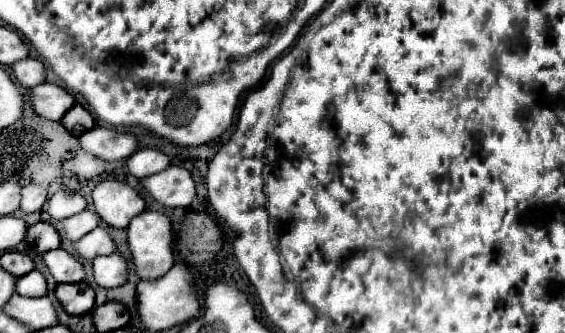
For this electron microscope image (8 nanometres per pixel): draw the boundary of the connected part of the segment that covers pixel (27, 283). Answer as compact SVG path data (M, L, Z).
M33 269L31 273L17 279L17 293L23 297L45 297L47 281L37 269Z

